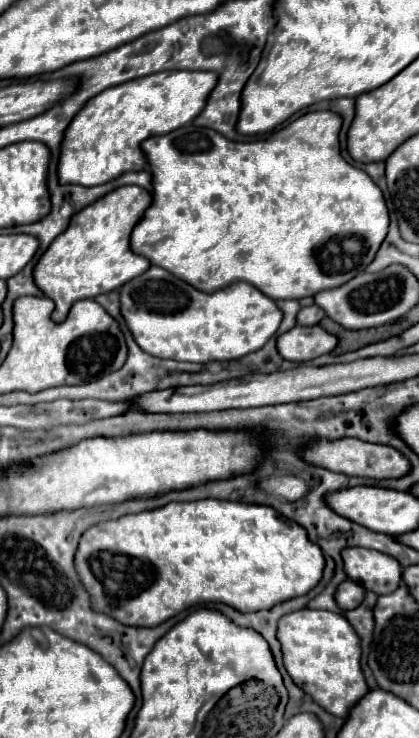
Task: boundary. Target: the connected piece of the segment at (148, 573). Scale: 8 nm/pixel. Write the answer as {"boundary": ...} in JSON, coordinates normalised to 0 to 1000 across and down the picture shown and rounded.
{"boundary":[[[473,678],[473,680],[406,680],[391,688],[334,694],[334,696],[305,696],[282,705],[258,705],[243,710],[229,710],[210,715],[191,732],[186,748],[181,748],[181,772],[205,794],[205,799],[220,808],[220,821],[234,829],[248,829],[282,843],[301,848],[377,848],[382,843],[430,832],[430,827],[444,827],[449,821],[468,816],[535,816],[544,821],[558,821],[573,829],[611,829],[621,824],[649,824],[649,818],[668,818],[678,813],[697,813],[706,808],[735,805],[764,786],[773,775],[773,751],[764,748],[764,740],[735,732],[735,724],[716,710],[697,710],[697,705],[678,705],[668,694],[659,694],[644,686],[625,683],[587,683],[587,680],[530,680],[530,678]]]}

